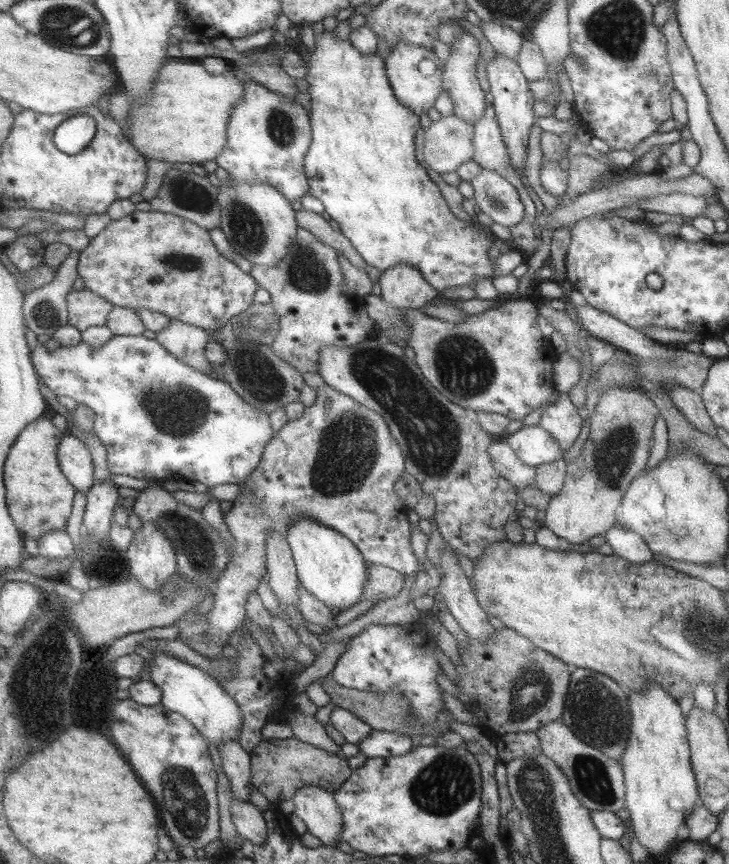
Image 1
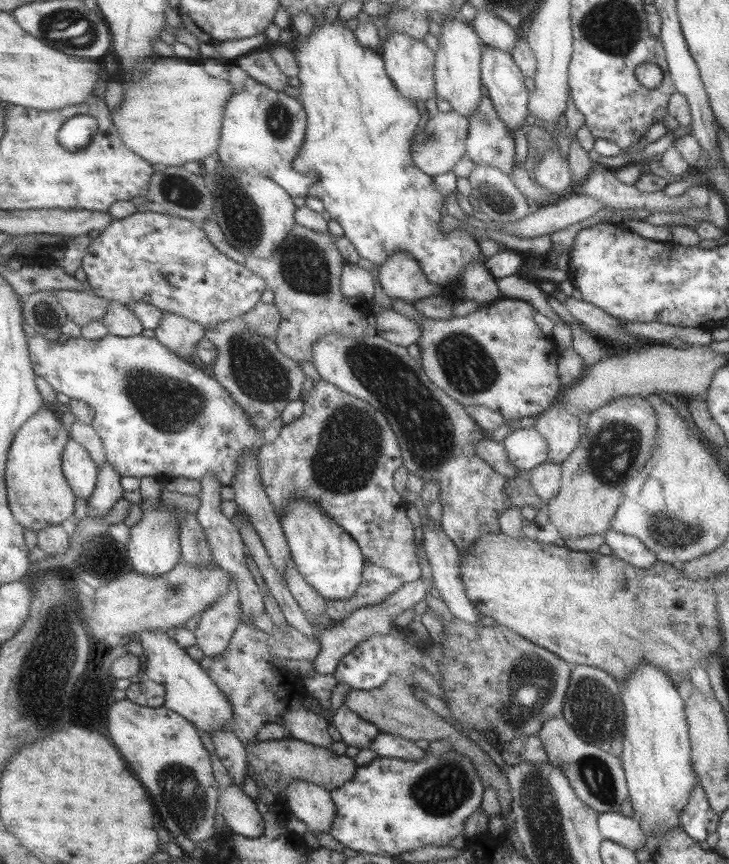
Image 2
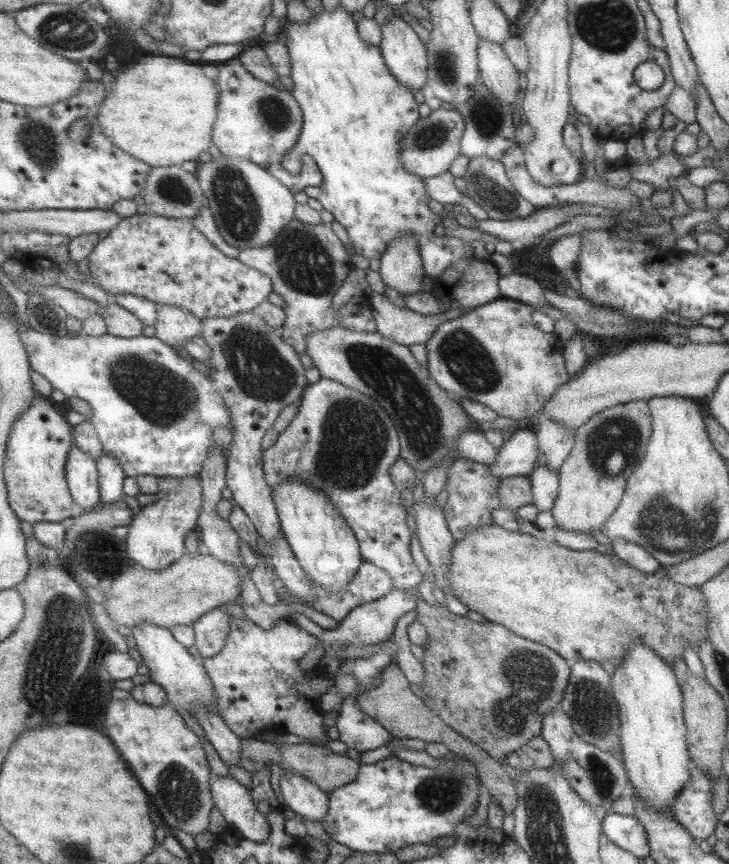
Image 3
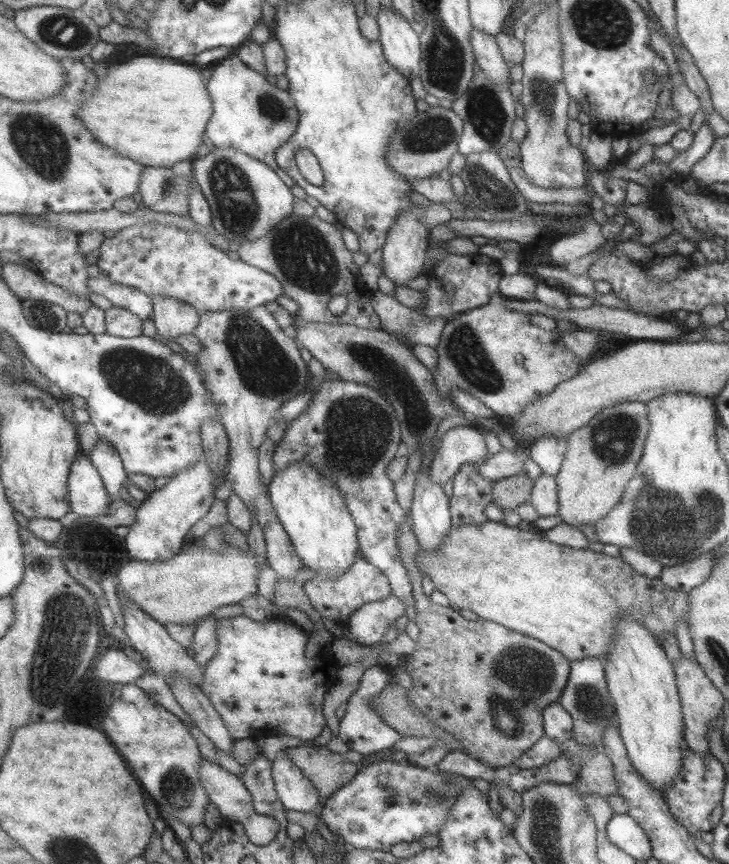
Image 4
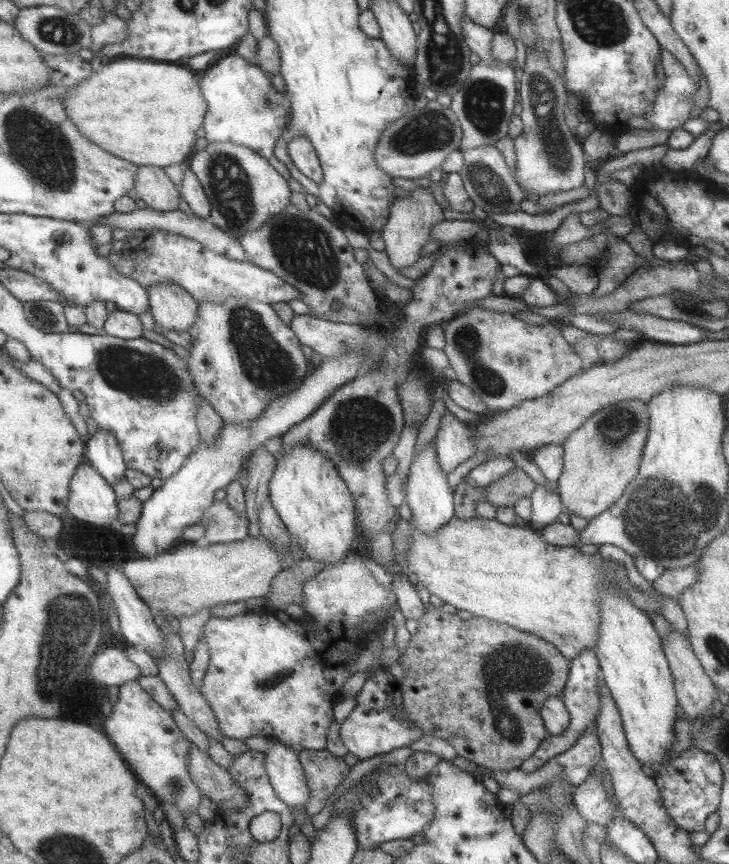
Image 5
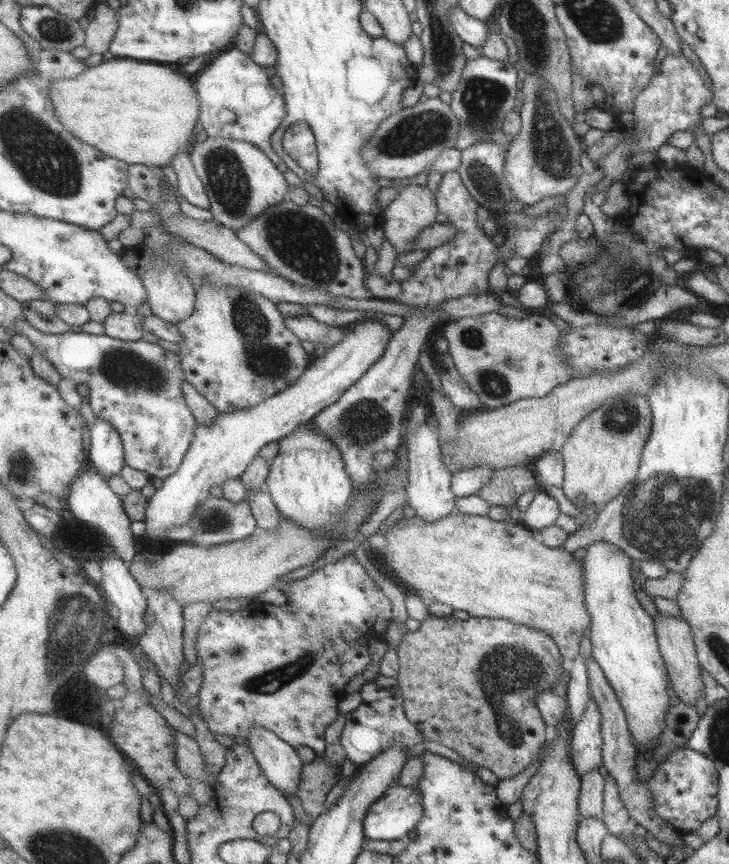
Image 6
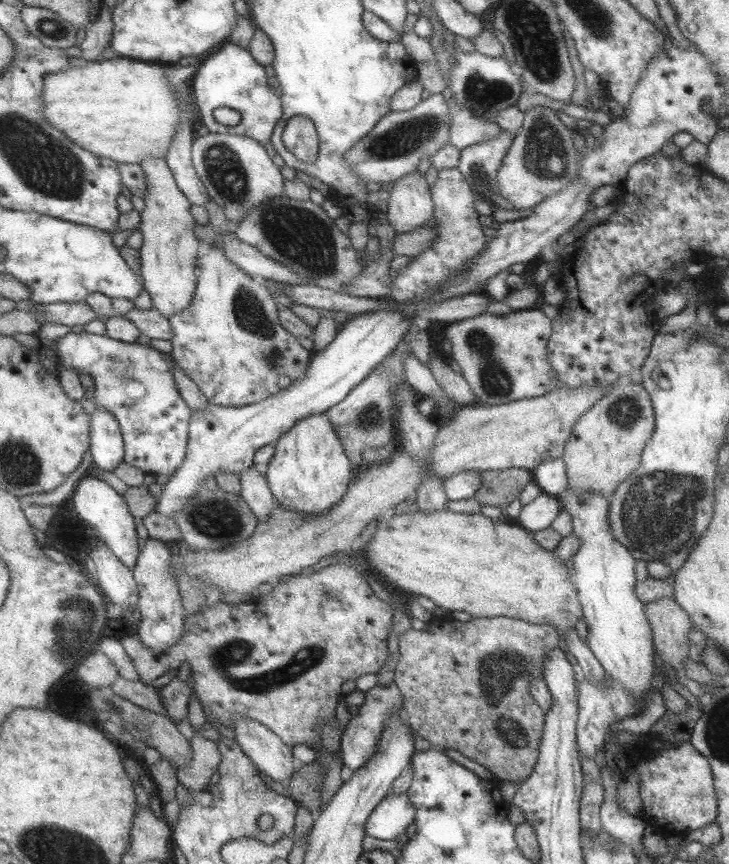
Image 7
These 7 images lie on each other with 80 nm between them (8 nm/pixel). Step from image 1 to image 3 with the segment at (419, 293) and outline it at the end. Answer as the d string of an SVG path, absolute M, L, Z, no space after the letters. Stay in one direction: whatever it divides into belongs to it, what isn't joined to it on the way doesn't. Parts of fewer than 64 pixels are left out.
M410 234L396 236L381 255L378 268L384 286L400 295L423 291L424 270L417 243Z

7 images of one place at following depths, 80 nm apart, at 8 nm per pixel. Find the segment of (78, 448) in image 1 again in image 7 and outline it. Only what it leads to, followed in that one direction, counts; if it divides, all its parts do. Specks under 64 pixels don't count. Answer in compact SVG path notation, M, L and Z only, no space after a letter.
M85 474L76 483L76 490L73 493L73 506L78 515L95 527L103 540L106 542L108 549L118 558L125 566L132 569L135 566L135 558L139 552L139 544L135 538L135 524L133 516L128 509L128 504L123 502L121 494L117 494L105 480L100 480L90 474Z

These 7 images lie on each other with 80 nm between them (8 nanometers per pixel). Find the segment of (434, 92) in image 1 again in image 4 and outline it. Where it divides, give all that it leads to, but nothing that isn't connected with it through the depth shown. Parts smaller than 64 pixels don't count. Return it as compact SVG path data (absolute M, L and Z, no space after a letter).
M391 7L376 14L378 41L385 60L409 81L419 77L420 40L405 19Z

